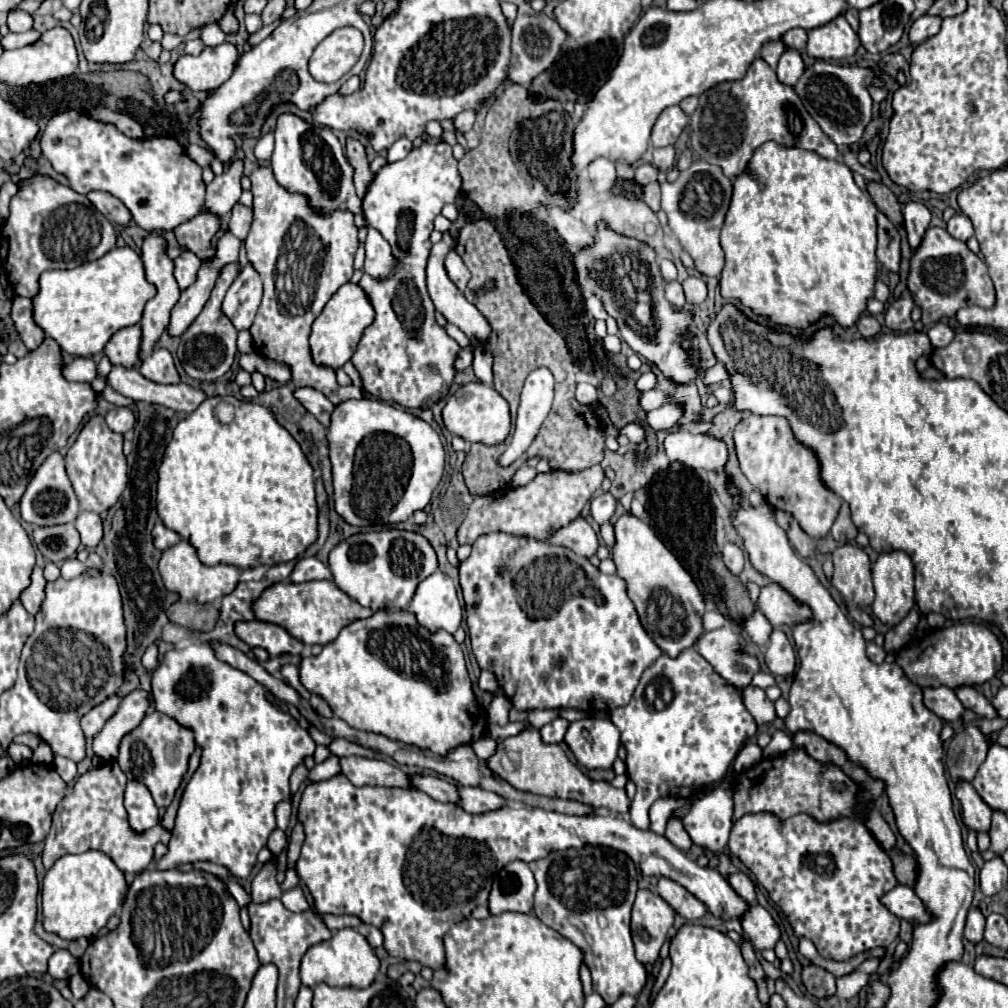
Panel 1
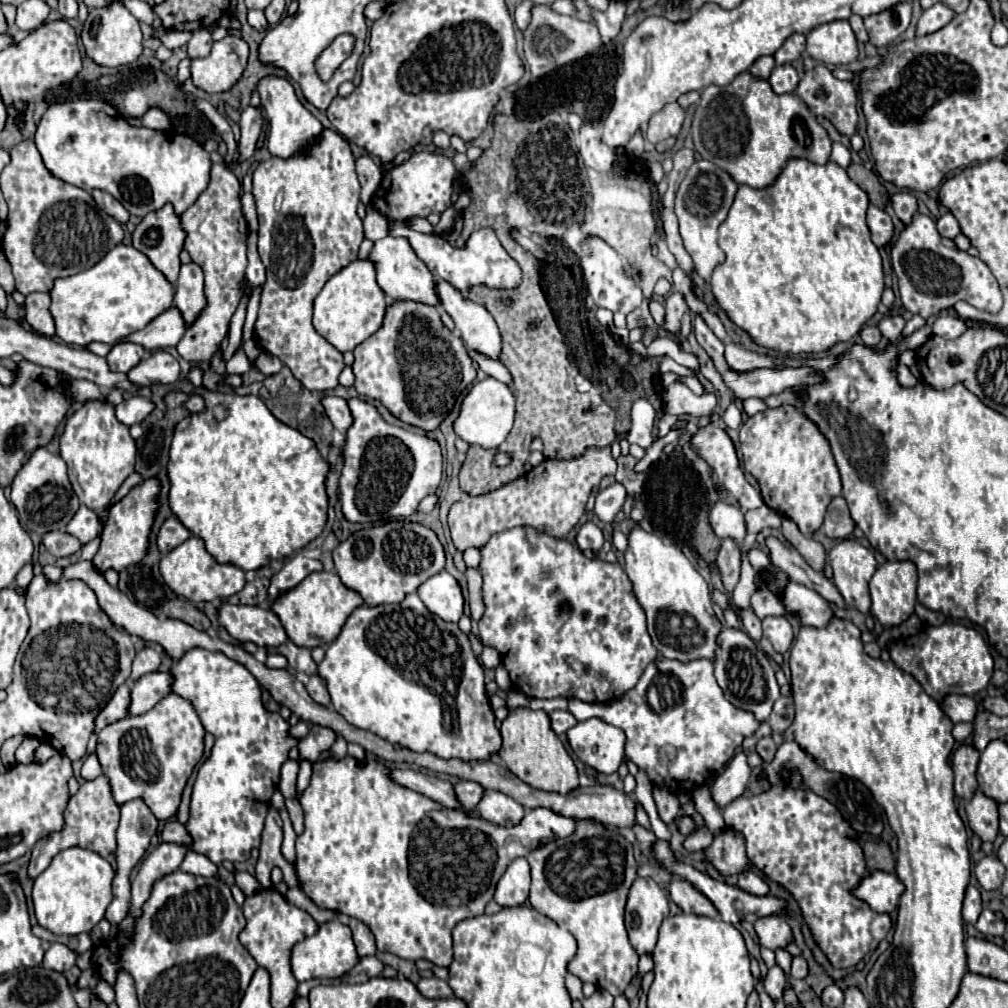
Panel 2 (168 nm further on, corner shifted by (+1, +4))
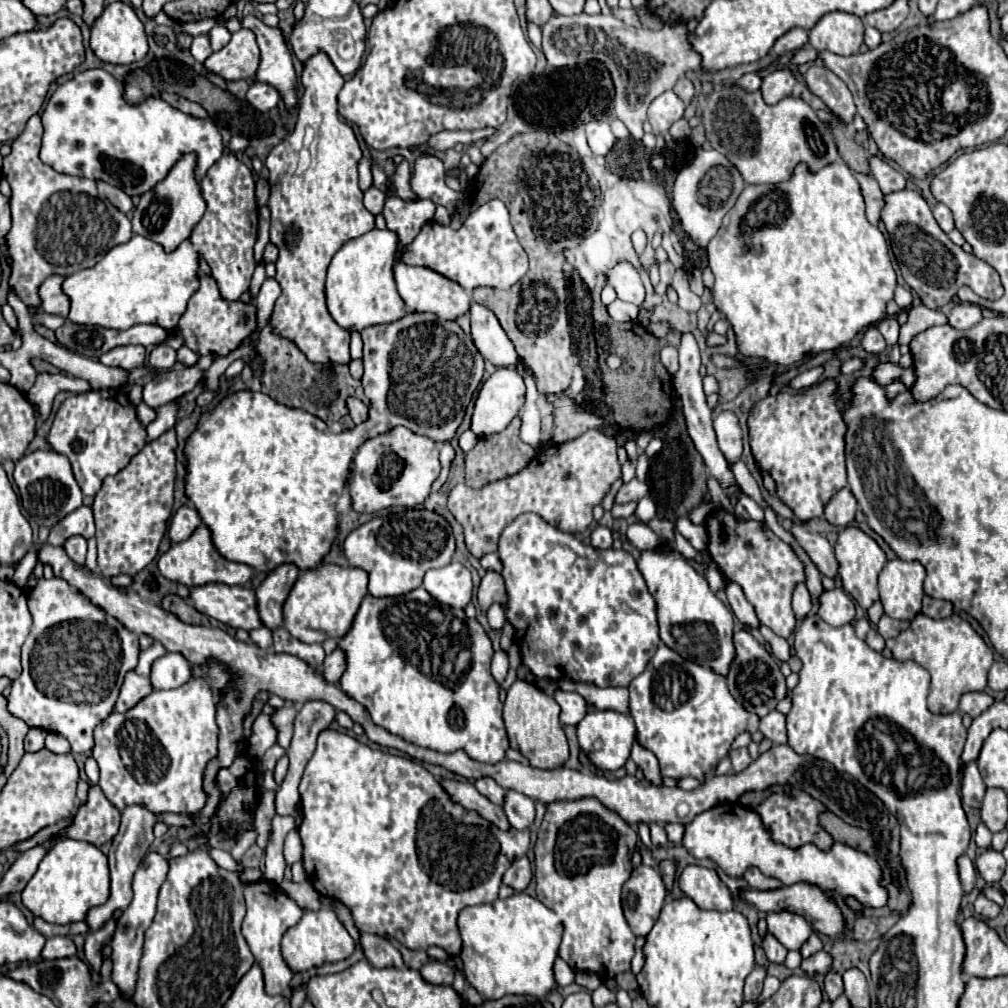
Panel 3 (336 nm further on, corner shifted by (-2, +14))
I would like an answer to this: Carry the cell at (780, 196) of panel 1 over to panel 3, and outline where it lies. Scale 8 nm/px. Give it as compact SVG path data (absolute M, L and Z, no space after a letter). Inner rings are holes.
M800 162L792 178L782 184L746 186L706 252L716 278L712 300L732 324L740 352L766 358L772 364L788 366L806 354L834 350L850 342L860 330L886 316L886 302L892 300L896 288L886 238L866 220L860 184L844 162L832 162L816 172Z

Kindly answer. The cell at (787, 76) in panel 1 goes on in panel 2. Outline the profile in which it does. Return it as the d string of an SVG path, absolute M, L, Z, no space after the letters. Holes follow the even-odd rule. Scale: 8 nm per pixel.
M791 64L785 66L775 66L771 76L769 76L769 84L773 88L775 94L789 94L797 88L799 82L799 74L795 72L795 68Z

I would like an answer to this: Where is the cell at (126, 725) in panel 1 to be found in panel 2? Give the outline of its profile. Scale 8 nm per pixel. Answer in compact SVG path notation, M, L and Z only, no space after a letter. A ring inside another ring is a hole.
M149 672L141 676L131 688L131 708L129 714L145 714L151 710L159 700L171 694L173 674L171 672Z

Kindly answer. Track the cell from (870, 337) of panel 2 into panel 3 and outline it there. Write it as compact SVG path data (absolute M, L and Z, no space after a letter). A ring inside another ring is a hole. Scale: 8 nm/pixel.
M870 326L862 338L862 346L870 352L870 354L880 354L886 350L886 342L884 336L880 334L880 330L876 326Z

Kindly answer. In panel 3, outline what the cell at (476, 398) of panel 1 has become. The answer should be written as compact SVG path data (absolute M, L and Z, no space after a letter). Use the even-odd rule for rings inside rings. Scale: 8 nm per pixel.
M498 368L482 384L482 388L478 392L478 398L476 398L476 404L474 404L474 412L472 412L470 430L474 434L478 434L480 438L506 430L506 426L512 422L512 418L520 412L520 408L524 404L524 392L526 392L526 386L524 386L524 380L522 380L522 376L518 374L516 368Z

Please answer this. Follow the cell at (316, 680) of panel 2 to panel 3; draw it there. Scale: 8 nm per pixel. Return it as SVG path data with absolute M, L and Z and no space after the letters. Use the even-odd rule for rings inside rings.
M336 648L332 654L326 656L324 664L322 664L322 676L326 682L332 682L332 684L338 684L342 672L344 672L344 654L340 648Z

